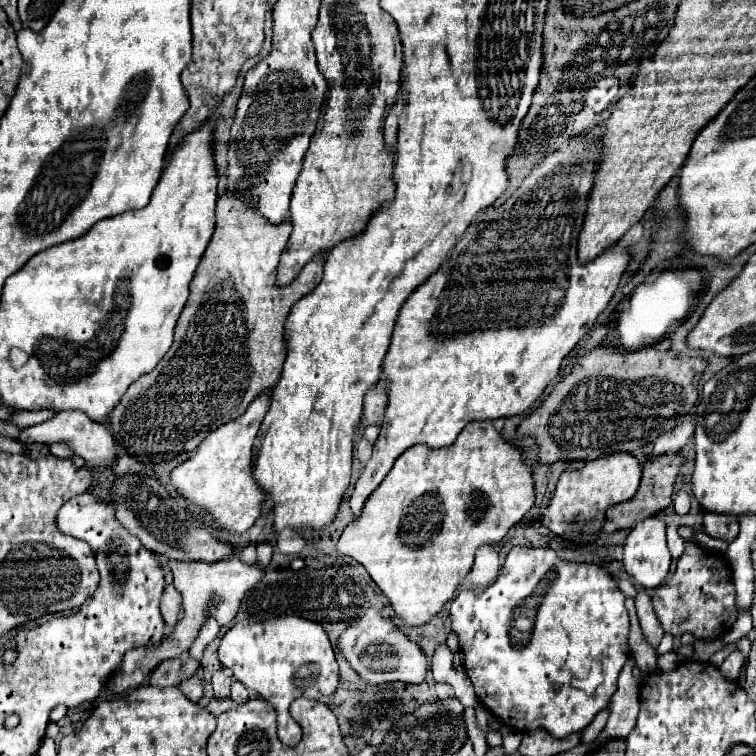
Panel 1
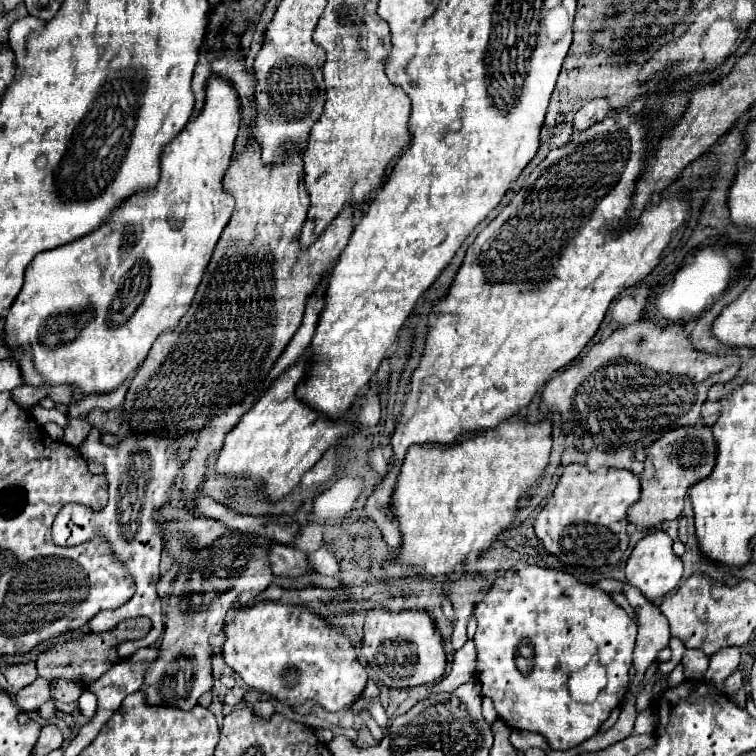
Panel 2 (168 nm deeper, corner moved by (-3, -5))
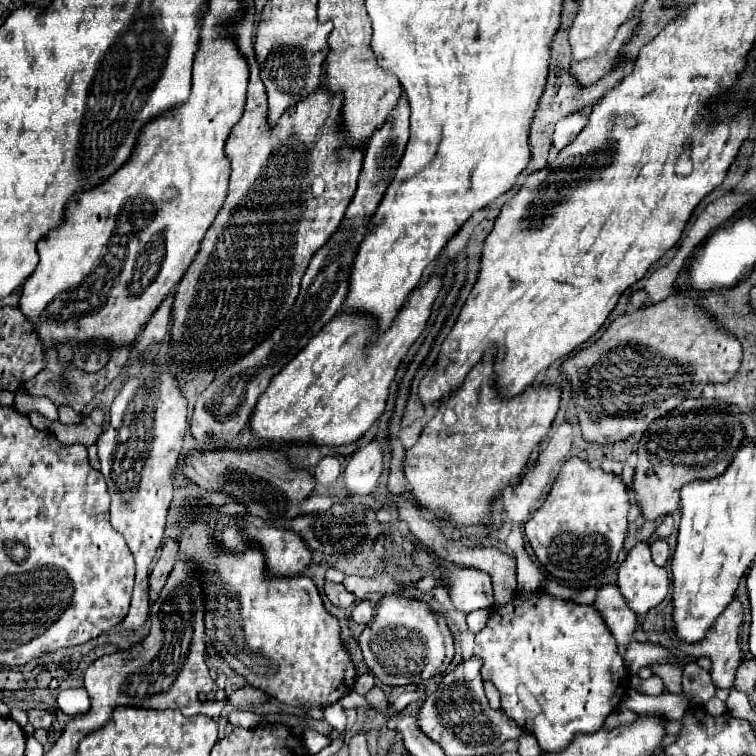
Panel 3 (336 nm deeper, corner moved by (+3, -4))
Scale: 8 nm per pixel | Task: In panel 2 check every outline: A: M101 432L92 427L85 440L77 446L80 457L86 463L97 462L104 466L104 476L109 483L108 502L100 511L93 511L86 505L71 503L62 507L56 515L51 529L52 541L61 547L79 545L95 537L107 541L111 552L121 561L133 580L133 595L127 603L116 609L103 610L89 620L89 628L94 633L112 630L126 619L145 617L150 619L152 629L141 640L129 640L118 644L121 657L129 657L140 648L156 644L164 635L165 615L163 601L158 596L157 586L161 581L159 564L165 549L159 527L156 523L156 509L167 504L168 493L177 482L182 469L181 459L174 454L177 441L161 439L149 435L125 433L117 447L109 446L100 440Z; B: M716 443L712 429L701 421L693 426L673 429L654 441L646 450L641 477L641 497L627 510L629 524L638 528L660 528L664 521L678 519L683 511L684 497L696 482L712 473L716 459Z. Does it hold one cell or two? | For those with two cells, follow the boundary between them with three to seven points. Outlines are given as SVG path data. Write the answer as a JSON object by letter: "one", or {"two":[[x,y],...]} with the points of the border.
{"A":"one","B":"one"}

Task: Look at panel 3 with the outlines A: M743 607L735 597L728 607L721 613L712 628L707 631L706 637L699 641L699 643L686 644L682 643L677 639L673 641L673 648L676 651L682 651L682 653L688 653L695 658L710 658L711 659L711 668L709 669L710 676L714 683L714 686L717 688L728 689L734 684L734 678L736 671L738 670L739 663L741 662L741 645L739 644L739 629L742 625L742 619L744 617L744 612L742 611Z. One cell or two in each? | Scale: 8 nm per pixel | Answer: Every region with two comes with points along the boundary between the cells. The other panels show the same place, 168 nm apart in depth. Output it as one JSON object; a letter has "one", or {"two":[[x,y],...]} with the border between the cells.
{"A":"one"}

